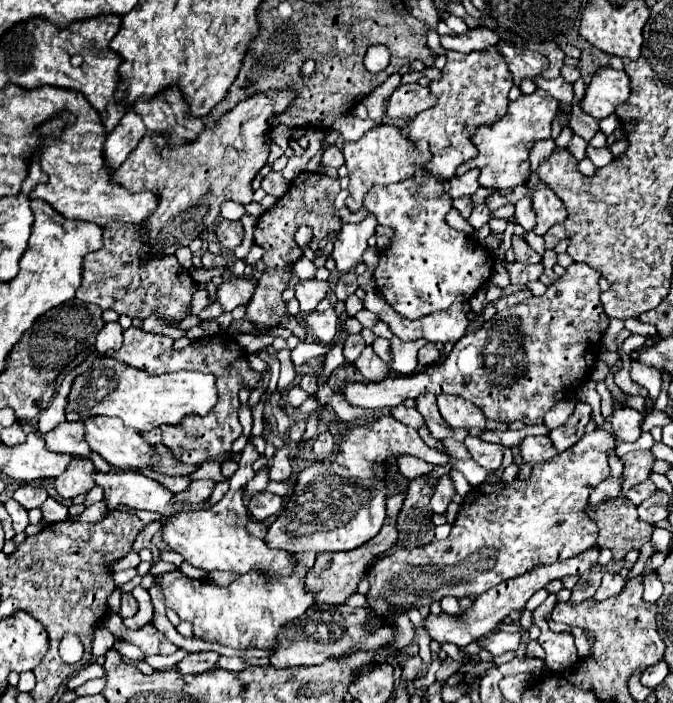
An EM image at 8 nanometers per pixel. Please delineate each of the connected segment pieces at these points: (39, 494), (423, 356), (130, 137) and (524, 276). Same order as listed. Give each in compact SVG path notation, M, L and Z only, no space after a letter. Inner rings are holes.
M24 484L24 486L20 486L20 488L14 492L12 498L18 500L26 510L30 510L30 508L40 508L40 504L48 498L48 492L46 492L46 488L42 488L42 486Z
M428 342L426 346L422 346L420 352L418 352L418 364L420 364L420 366L434 364L438 358L440 358L440 350L438 350L438 346L432 344L432 342Z
M128 110L124 118L118 122L118 126L108 134L108 140L104 144L104 158L108 168L116 170L128 158L128 154L138 146L142 136L144 136L142 116Z
M514 262L508 266L508 274L510 274L510 282L512 284L526 284L530 280L538 280L540 274L542 274L544 266L542 264L520 264L520 262Z

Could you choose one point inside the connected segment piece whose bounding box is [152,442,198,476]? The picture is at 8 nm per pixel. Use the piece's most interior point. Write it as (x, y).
(169, 465)

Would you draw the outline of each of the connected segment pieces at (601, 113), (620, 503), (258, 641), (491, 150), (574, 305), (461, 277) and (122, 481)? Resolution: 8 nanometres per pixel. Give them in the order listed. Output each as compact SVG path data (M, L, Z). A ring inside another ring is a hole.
M602 66L592 76L586 88L586 96L580 102L580 108L592 114L596 120L602 120L610 116L618 104L628 100L628 96L630 96L628 76L610 66Z
M616 498L588 510L588 516L598 524L598 548L608 548L614 560L622 560L630 550L642 548L650 536L652 526L642 522L636 514L636 506L626 498Z
M294 554L298 564L290 576L266 582L258 574L246 574L230 586L214 586L206 580L188 578L180 570L158 576L164 590L166 608L172 608L182 620L192 622L194 636L206 642L218 642L234 650L274 648L284 624L300 618L312 606L312 594L304 590L304 576L312 568L316 554Z
M540 88L530 96L520 96L516 102L510 102L508 112L502 120L490 126L480 126L476 130L476 134L472 136L472 142L478 148L478 156L462 164L458 168L458 174L478 168L482 188L508 188L508 186L524 184L530 174L528 154L536 140L550 138L550 124L556 112L558 112L558 102Z
M572 264L566 268L566 274L560 276L556 282L548 286L548 290L542 296L532 296L512 308L506 308L504 312L496 312L492 320L484 322L482 326L468 332L462 340L458 340L448 354L446 362L442 366L430 366L424 370L418 370L414 374L394 374L388 376L382 382L348 382L342 390L344 398L352 406L360 408L394 408L402 404L408 398L418 398L424 392L430 394L454 394L462 396L464 400L470 400L482 412L488 420L498 422L514 422L520 420L524 424L542 424L544 414L560 400L574 398L578 386L588 378L592 364L596 362L596 356L600 352L602 336L608 328L608 316L600 304L600 272L586 266L586 264Z
M418 170L412 178L402 180L398 184L390 186L376 186L368 192L364 198L364 208L374 212L379 225L394 228L394 238L386 250L380 252L380 264L374 272L376 278L376 288L382 292L384 300L404 318L416 320L424 314L436 312L436 310L446 310L452 302L468 302L476 290L480 290L494 266L494 254L482 246L482 242L452 230L444 216L452 208L452 198L444 192L442 184L426 174L426 170Z
M98 472L96 484L104 488L110 508L126 504L130 508L158 512L166 518L172 516L172 512L182 512L188 506L186 502L174 500L176 494L162 482L146 478L138 472Z

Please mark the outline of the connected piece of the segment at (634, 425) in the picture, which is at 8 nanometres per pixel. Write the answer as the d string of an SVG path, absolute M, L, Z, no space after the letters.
M616 406L614 414L610 418L612 422L612 430L616 432L618 440L622 442L634 442L640 436L640 420L642 414L634 408L626 408L626 406Z

